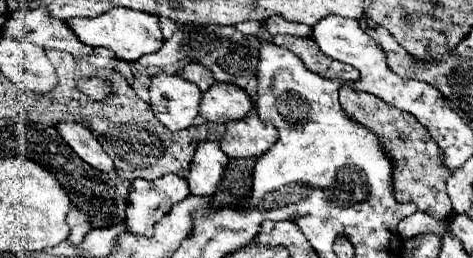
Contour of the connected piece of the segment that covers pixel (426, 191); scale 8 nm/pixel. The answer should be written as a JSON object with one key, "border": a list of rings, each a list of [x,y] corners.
{"border":[[[341,86],[339,90],[339,104],[345,114],[355,120],[357,124],[371,130],[377,138],[381,148],[391,156],[393,162],[393,198],[397,202],[411,202],[417,210],[431,214],[437,220],[447,220],[453,214],[453,206],[449,202],[445,182],[451,176],[443,160],[443,152],[439,150],[437,142],[431,134],[413,118],[409,112],[401,112],[399,108],[383,102],[377,96],[367,92],[359,92],[351,86]]]}

